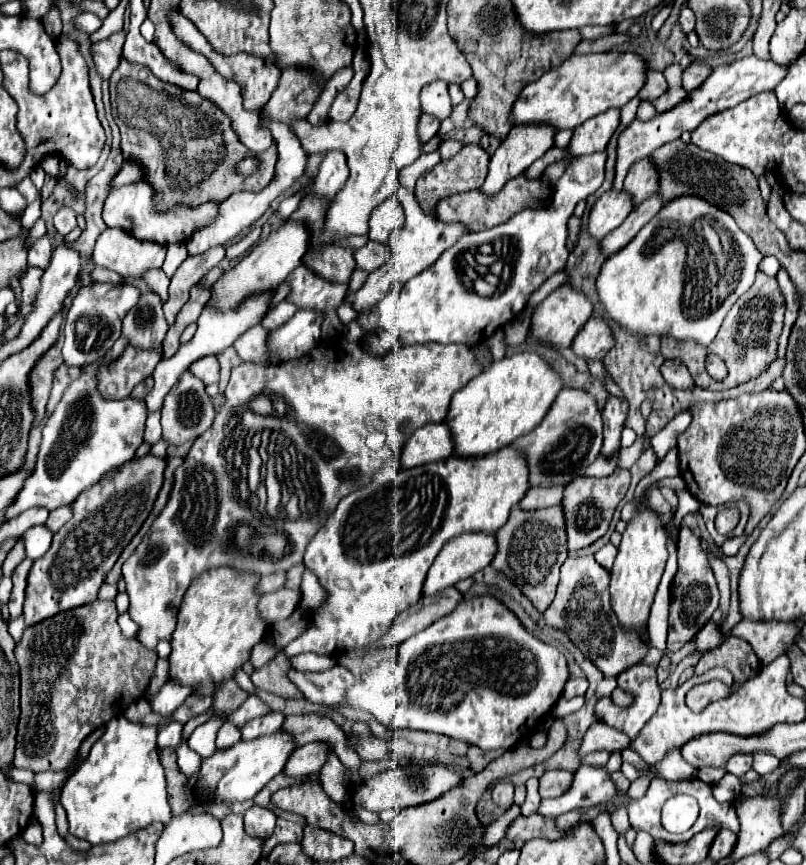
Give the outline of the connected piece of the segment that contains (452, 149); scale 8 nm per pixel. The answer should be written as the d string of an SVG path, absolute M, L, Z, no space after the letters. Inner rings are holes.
M445 139L441 145L439 145L439 153L441 153L441 159L443 161L447 161L447 159L451 159L459 149L463 147L463 143L461 141L453 141L453 139Z

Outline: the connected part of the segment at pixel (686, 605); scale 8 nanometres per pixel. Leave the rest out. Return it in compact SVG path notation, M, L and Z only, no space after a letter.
M681 527L677 539L677 557L679 571L671 585L671 607L669 607L669 633L671 633L671 649L681 649L685 643L693 639L697 629L711 619L713 611L719 605L719 589L713 575L713 569L707 561L705 551L701 549L701 539L689 531L689 527Z

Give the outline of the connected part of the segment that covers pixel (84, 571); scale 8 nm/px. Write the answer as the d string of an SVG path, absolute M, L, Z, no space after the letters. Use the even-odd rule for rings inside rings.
M153 455L127 461L113 477L103 477L73 503L73 517L53 537L51 549L33 561L25 589L25 623L37 625L61 611L91 603L123 547L147 519L163 483L165 461Z

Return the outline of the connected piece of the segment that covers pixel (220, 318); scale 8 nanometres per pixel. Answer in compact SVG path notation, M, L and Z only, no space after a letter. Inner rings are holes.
M261 293L261 295L249 297L249 299L245 299L239 307L229 309L229 311L223 311L223 313L221 313L221 311L213 311L213 309L203 309L203 313L201 313L201 317L199 317L199 321L197 321L199 327L197 327L195 337L193 337L191 341L183 343L173 357L161 359L159 365L155 367L155 373L153 373L155 387L153 387L151 393L145 397L147 411L149 411L149 413L155 413L155 411L161 409L161 405L163 405L163 401L165 401L163 397L165 397L167 391L179 381L179 373L185 371L193 361L197 361L199 357L205 357L205 355L217 355L217 353L221 353L223 349L227 349L229 345L233 345L233 341L235 341L239 335L243 335L249 327L257 325L259 319L267 313L269 297L271 297L271 293Z

